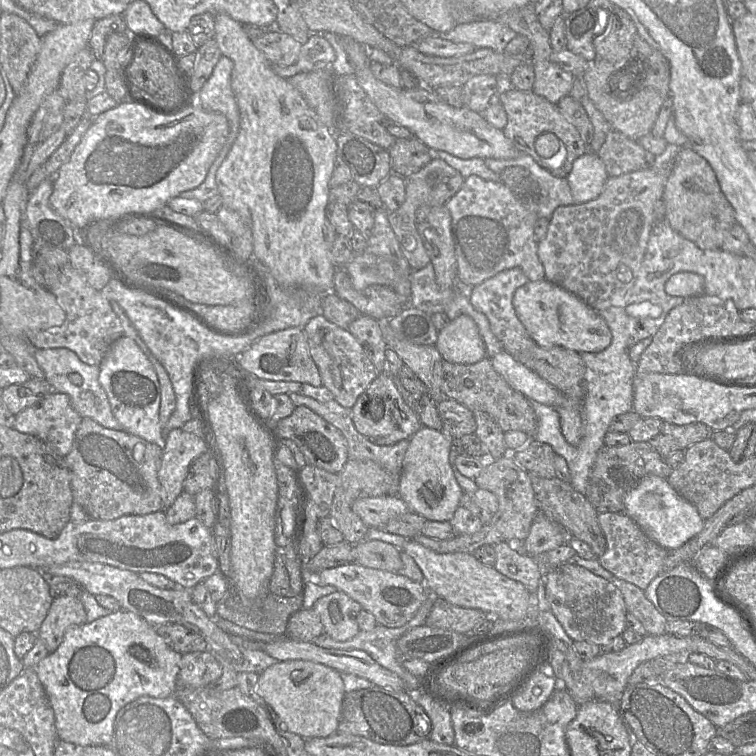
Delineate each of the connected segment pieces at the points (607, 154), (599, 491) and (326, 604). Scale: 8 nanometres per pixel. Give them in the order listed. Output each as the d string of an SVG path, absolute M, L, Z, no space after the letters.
M611 131L599 152L609 177L652 168L655 156L645 150L638 141L624 134Z
M630 442L625 446L603 446L597 453L591 468L585 497L600 513L624 513L624 498L641 479L655 475L667 479L671 469L662 457L648 442Z
M335 591L318 599L312 608L320 616L324 632L336 641L346 641L359 632L357 615L362 610L361 605L342 591Z

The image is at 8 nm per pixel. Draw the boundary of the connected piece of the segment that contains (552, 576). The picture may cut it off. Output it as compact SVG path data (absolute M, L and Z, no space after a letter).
M572 564L551 567L545 574L545 593L550 610L573 641L602 647L626 630L627 609L621 592L612 582L586 568Z

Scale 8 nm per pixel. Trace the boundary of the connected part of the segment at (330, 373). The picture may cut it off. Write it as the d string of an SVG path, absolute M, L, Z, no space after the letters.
M322 314L311 318L303 329L310 356L319 370L322 385L331 391L334 400L341 406L351 409L379 373L349 330L329 322Z

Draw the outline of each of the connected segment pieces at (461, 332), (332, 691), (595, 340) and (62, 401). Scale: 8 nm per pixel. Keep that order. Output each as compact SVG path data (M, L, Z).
M460 315L438 332L435 344L444 361L475 364L486 357L478 326L468 315Z
M307 660L279 661L259 674L256 692L287 731L304 739L329 737L337 732L345 695L344 683L340 673L328 666Z
M546 279L528 281L516 289L512 304L530 338L542 348L562 347L578 353L598 353L612 342L604 318L576 295Z
M52 392L16 415L13 428L41 439L66 457L82 419L67 394Z

